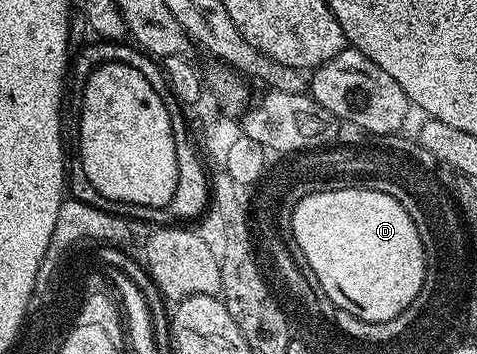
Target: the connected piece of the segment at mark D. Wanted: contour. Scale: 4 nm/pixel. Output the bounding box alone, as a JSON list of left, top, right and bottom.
[291,187,427,321]

